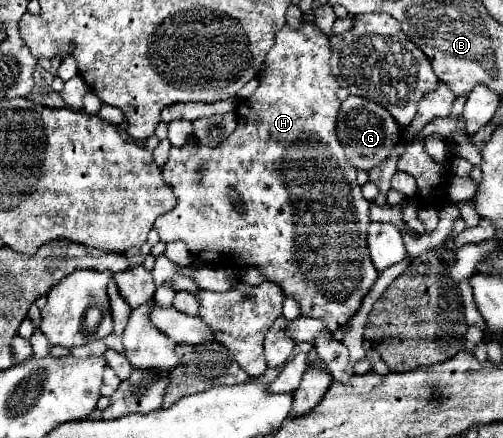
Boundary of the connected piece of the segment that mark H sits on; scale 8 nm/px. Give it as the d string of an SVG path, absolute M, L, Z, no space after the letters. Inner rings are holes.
M301 18L299 28L285 24L265 56L265 70L259 74L257 92L235 110L237 128L233 134L217 148L205 148L197 140L171 146L163 174L169 186L173 186L177 204L155 220L155 230L161 242L181 240L195 258L211 266L261 268L267 280L277 282L285 294L297 300L301 314L323 320L335 332L357 312L379 272L369 258L367 246L371 202L363 198L357 184L357 168L345 158L343 146L337 140L335 124L341 108L337 92L341 86L331 74L329 58L329 40L317 24L305 18ZM229 188L235 188L245 204L245 214L233 210Z

